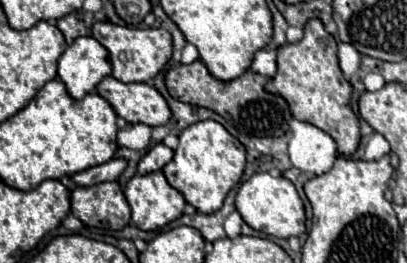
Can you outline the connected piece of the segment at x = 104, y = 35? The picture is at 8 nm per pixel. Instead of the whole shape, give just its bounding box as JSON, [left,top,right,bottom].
[92,22,172,82]

